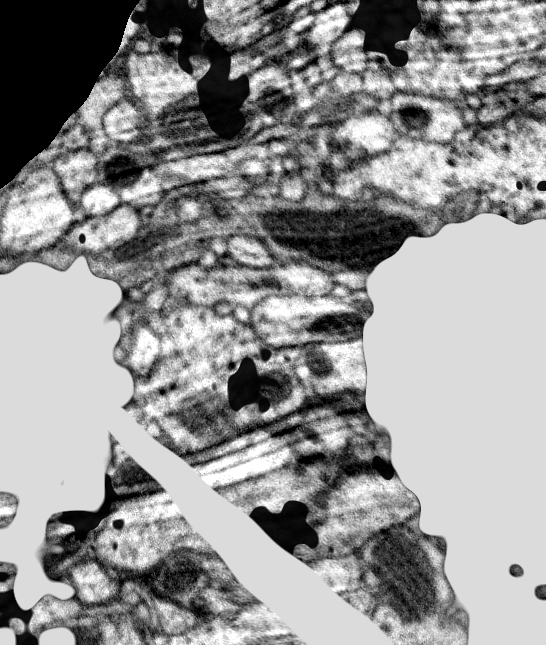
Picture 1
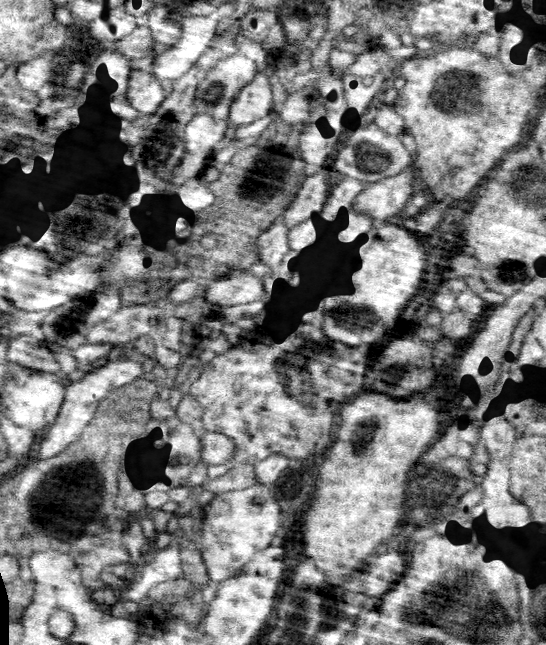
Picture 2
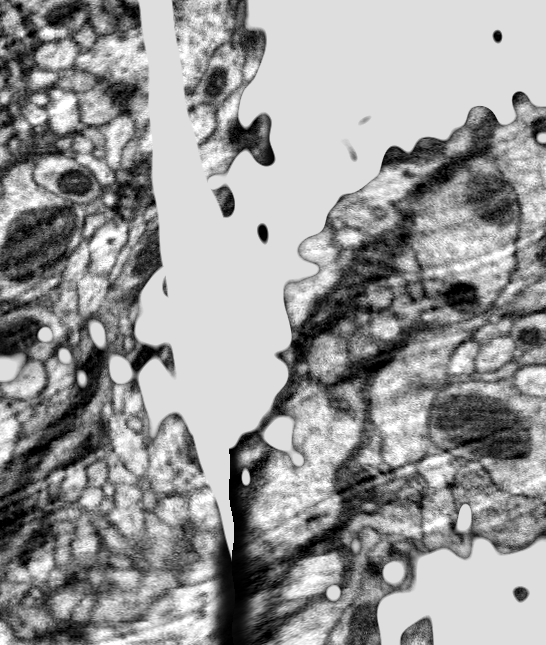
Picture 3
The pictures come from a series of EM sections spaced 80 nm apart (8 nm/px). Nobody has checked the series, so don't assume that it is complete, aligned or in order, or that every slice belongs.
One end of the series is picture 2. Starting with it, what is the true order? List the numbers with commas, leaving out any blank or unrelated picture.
2, 1, 3

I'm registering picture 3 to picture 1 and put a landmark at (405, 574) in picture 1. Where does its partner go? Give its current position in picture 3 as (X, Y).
(484, 421)

